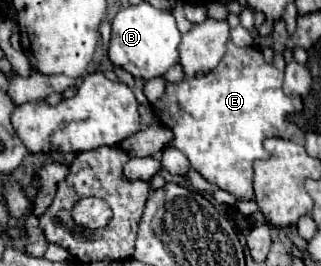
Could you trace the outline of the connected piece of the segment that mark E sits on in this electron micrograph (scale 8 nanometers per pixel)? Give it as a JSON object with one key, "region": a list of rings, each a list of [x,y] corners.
{"region":[[[232,41],[226,43],[226,55],[218,63],[216,69],[212,69],[206,75],[200,77],[186,77],[180,85],[168,83],[164,97],[156,103],[154,111],[158,119],[172,129],[174,139],[172,147],[186,153],[190,159],[192,169],[196,169],[206,181],[218,185],[220,189],[240,197],[240,199],[254,199],[252,189],[252,163],[256,159],[266,159],[266,151],[262,147],[264,137],[284,137],[296,143],[304,143],[304,133],[294,125],[286,121],[288,113],[294,113],[300,109],[300,99],[284,95],[282,89],[282,71],[276,69],[274,63],[266,63],[262,57],[262,51],[256,47],[236,47]]]}

